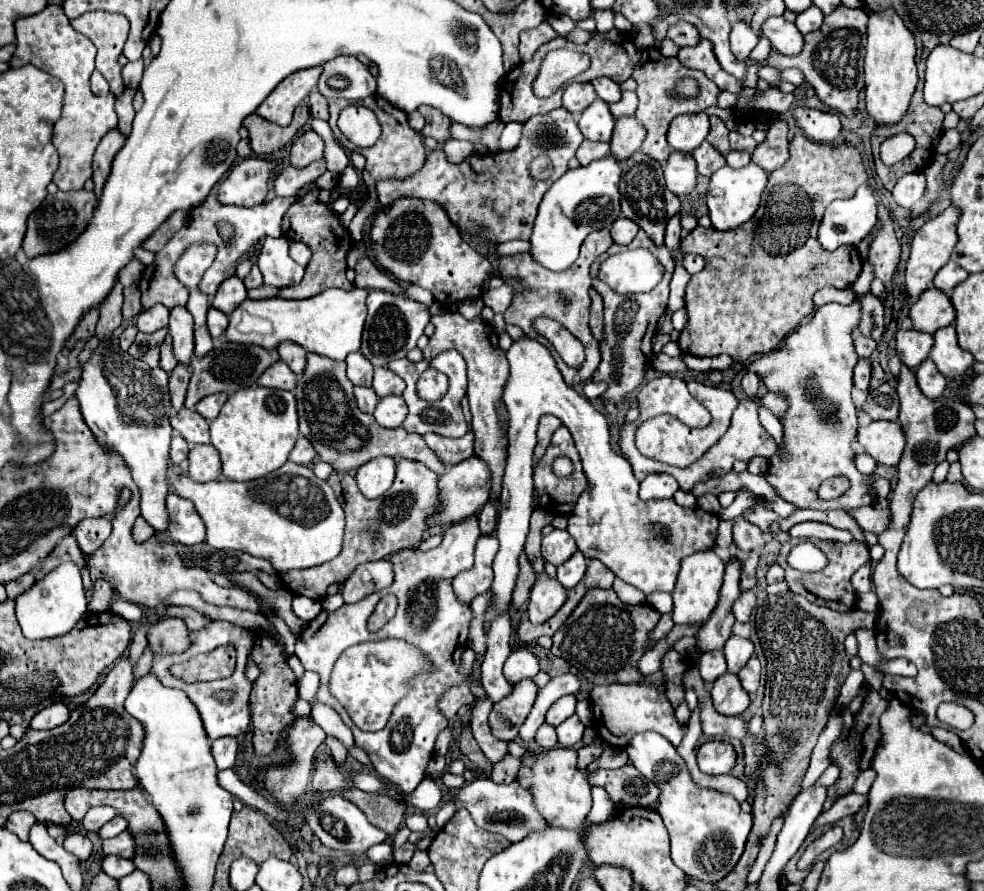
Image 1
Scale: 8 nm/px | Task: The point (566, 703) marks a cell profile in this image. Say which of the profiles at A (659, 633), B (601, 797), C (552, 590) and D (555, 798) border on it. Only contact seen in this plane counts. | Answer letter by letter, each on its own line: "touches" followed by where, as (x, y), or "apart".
A: apart
B: apart
C: apart
D: apart

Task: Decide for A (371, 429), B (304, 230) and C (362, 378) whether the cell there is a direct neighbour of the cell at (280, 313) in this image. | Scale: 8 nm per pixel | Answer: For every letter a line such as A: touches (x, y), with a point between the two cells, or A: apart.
A: touches (325, 356)
B: touches (316, 294)
C: touches (351, 352)

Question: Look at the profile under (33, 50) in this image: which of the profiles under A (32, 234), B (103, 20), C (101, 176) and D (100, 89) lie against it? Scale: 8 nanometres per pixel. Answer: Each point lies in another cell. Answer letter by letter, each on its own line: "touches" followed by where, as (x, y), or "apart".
A: touches (71, 190)
B: touches (88, 39)
C: touches (95, 151)
D: touches (92, 90)

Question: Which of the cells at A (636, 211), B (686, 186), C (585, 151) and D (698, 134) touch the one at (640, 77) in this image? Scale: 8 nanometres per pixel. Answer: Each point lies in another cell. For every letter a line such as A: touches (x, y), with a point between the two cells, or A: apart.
A: touches (651, 157)
B: touches (668, 158)
C: apart
D: touches (670, 122)

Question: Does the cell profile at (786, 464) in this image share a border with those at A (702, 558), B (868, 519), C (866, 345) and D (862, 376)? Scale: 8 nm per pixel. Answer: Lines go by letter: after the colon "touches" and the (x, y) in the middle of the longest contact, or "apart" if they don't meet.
A: apart
B: touches (857, 507)
C: touches (854, 347)
D: touches (853, 373)

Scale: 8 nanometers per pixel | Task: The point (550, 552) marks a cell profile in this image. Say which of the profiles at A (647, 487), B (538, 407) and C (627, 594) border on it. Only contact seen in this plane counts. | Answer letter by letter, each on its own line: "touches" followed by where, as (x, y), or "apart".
A: apart
B: touches (573, 539)
C: apart

